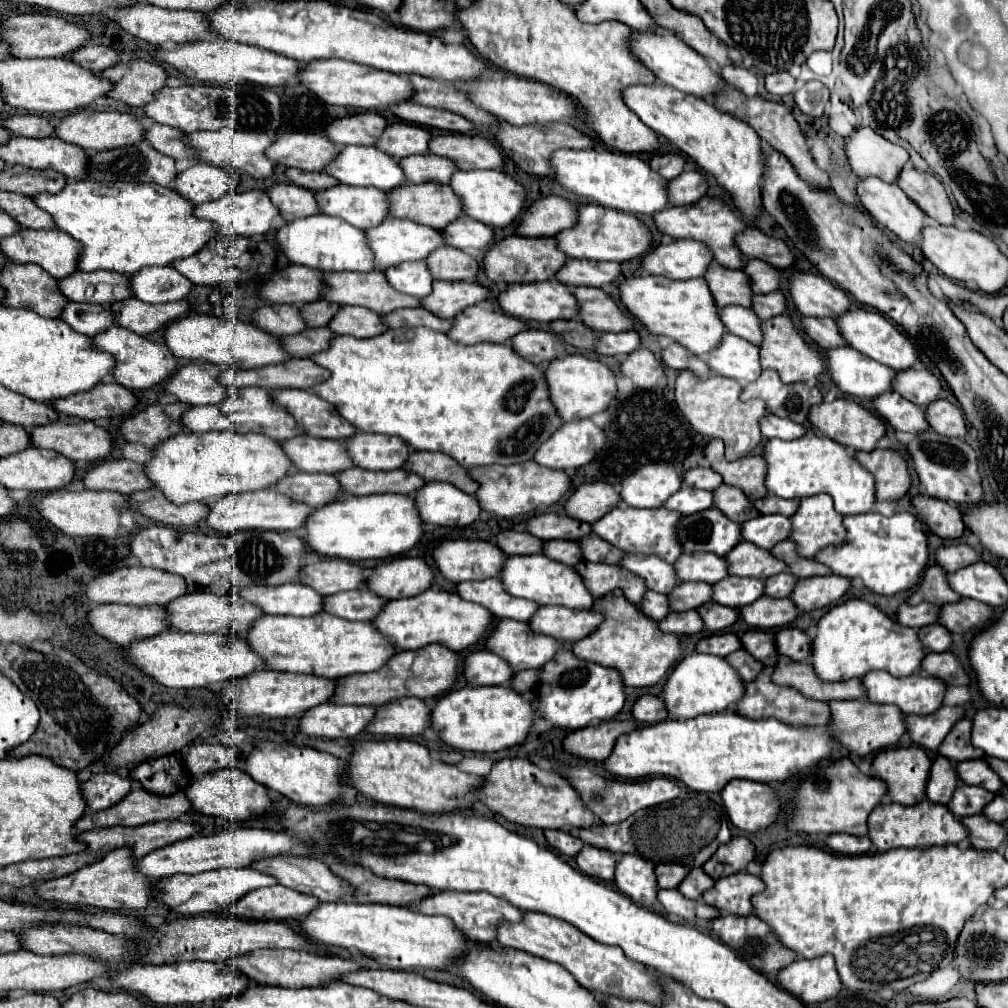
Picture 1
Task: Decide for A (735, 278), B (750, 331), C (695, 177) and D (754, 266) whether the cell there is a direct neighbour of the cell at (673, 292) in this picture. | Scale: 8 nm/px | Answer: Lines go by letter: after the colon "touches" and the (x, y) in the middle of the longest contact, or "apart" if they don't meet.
A: touches (711, 292)
B: touches (721, 321)
C: apart
D: apart

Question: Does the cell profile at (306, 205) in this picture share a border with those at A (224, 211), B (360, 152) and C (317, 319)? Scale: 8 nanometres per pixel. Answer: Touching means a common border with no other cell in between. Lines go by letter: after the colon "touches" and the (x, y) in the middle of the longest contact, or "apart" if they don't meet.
A: touches (273, 203)
B: apart
C: apart

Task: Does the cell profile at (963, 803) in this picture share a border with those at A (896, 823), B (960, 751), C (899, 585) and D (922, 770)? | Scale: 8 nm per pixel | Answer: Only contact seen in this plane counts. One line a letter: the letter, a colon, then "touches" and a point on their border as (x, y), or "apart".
A: touches (952, 812)
B: apart
C: apart
D: apart

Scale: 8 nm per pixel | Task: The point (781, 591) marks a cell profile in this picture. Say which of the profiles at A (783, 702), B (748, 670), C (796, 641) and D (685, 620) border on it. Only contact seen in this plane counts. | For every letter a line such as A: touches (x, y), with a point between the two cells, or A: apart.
A: apart
B: apart
C: apart
D: apart

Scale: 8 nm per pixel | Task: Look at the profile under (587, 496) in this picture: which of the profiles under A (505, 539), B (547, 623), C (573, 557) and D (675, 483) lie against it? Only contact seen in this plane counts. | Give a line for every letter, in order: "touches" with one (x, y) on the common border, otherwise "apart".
A: apart
B: apart
C: apart
D: touches (620, 495)

